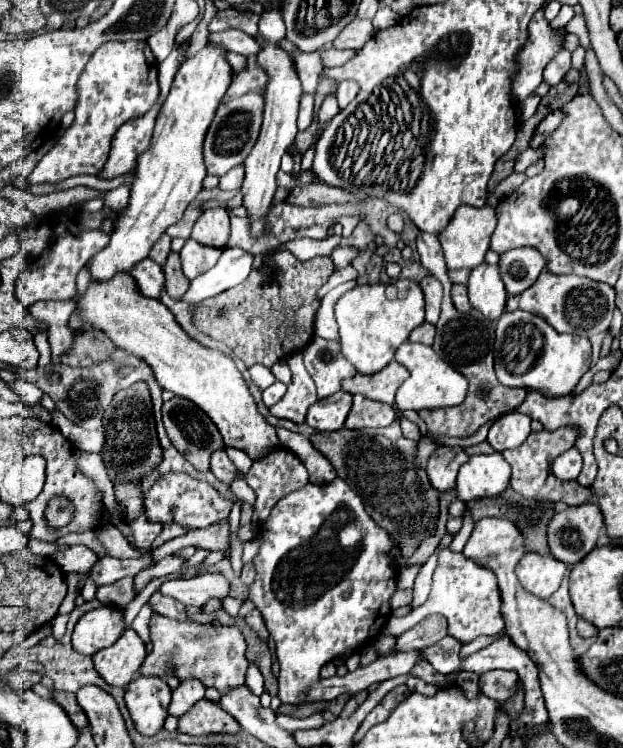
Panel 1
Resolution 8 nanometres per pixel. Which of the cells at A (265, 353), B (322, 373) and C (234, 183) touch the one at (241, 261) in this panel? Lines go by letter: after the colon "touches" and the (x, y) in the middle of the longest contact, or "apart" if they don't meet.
A: touches (225, 290)
B: apart
C: apart

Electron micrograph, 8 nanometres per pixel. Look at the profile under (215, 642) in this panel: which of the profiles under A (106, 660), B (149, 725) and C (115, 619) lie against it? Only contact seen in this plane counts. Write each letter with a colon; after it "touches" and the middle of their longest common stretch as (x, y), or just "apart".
A: touches (142, 663)
B: touches (150, 675)
C: apart

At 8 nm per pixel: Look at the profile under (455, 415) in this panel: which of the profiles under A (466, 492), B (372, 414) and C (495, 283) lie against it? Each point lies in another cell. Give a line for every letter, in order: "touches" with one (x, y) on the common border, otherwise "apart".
A: apart
B: apart
C: touches (484, 315)

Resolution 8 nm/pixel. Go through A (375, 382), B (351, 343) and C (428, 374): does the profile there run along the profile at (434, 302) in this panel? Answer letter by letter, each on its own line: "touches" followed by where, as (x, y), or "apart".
A: apart
B: touches (424, 300)
C: apart

